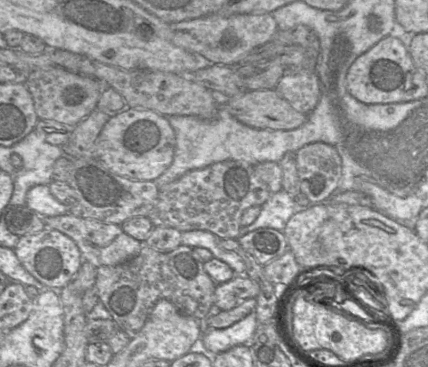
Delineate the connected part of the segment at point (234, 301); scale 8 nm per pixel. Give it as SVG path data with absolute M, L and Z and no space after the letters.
M244 273L236 274L230 281L217 284L214 293L214 309L228 311L250 298L257 298L259 285Z

